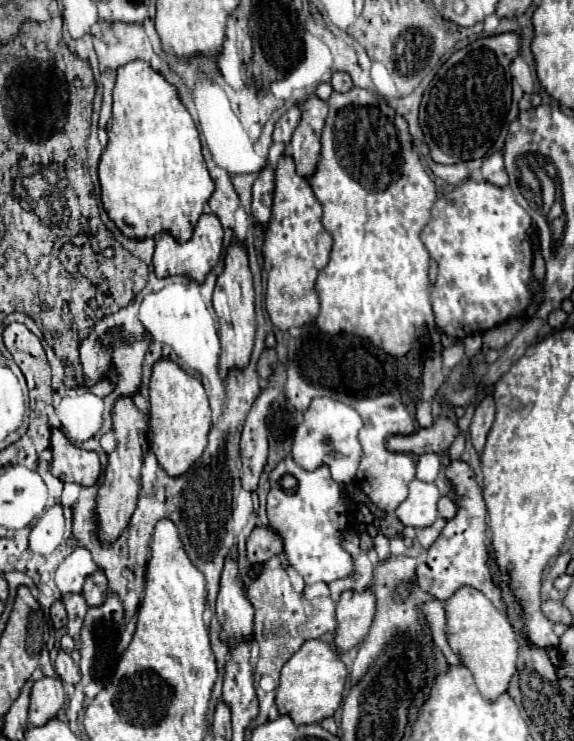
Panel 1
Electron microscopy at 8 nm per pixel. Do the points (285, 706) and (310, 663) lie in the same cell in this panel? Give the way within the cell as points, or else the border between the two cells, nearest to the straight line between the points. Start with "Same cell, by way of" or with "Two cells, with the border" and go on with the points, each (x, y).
Same cell, by way of (300, 685)

